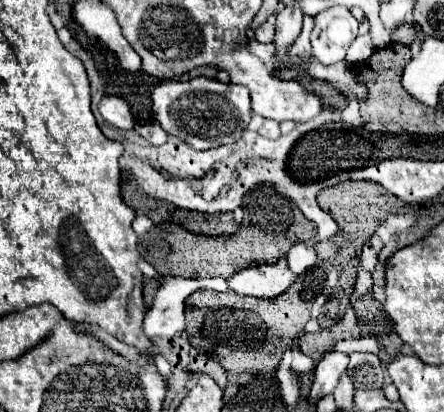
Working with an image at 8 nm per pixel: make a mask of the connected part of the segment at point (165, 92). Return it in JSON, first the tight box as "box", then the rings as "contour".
{"box":[150,77,252,149],"contour":[[[194,77],[186,81],[164,79],[150,89],[150,99],[154,117],[162,129],[168,135],[180,137],[192,149],[212,149],[238,141],[252,117],[250,93],[246,87],[232,83],[226,85],[206,77]]]}

